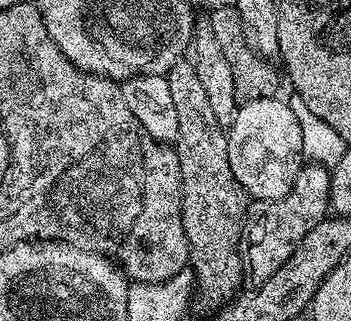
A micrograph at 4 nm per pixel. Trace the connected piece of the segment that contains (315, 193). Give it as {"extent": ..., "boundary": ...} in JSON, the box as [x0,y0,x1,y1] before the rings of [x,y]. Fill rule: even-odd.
{"extent":[244,163,331,288],"boundary":[[[305,163],[290,186],[290,194],[277,200],[252,200],[247,205],[244,218],[244,284],[248,288],[257,288],[266,282],[298,250],[298,242],[318,226],[330,212],[331,171],[323,164]]]}

